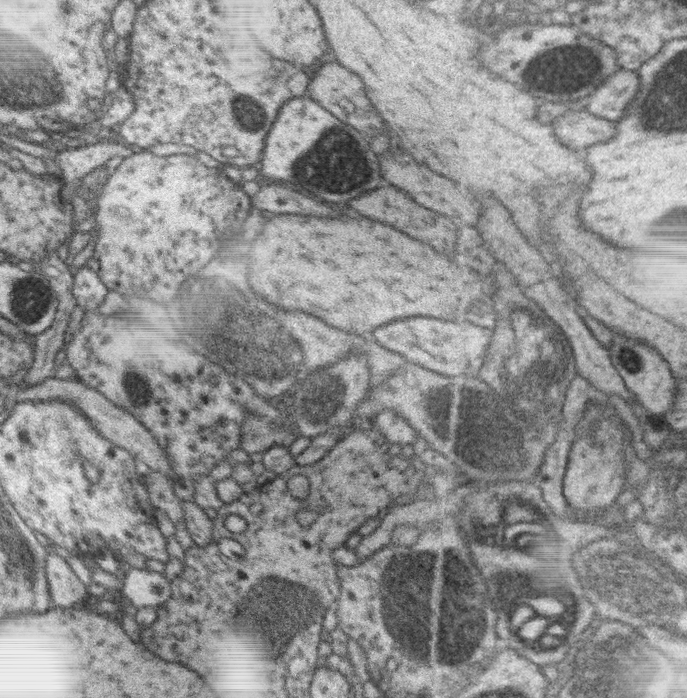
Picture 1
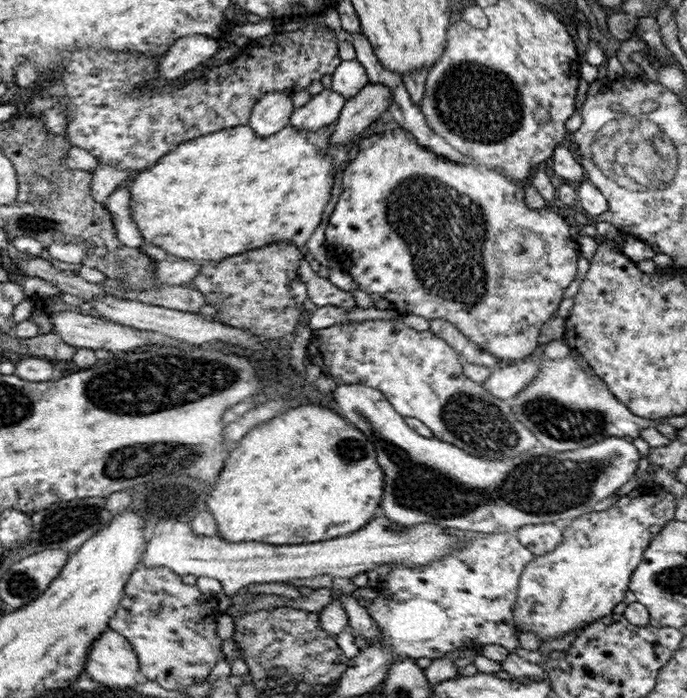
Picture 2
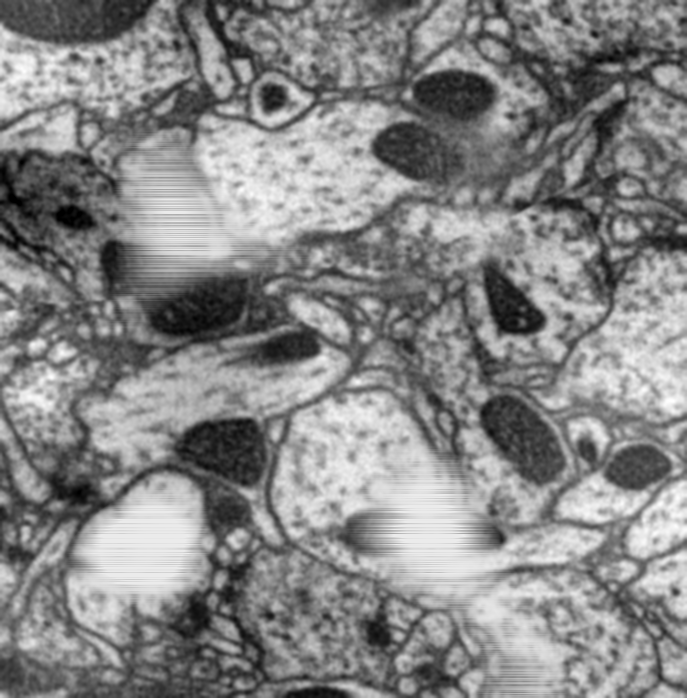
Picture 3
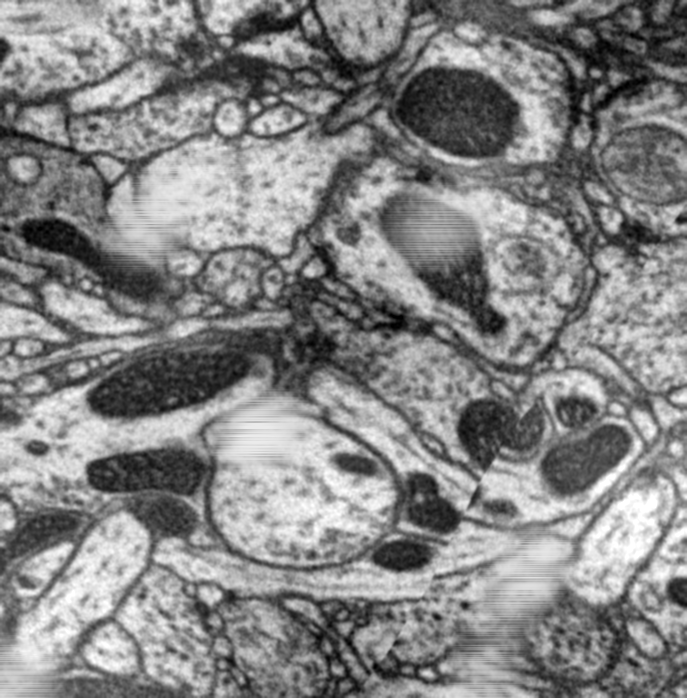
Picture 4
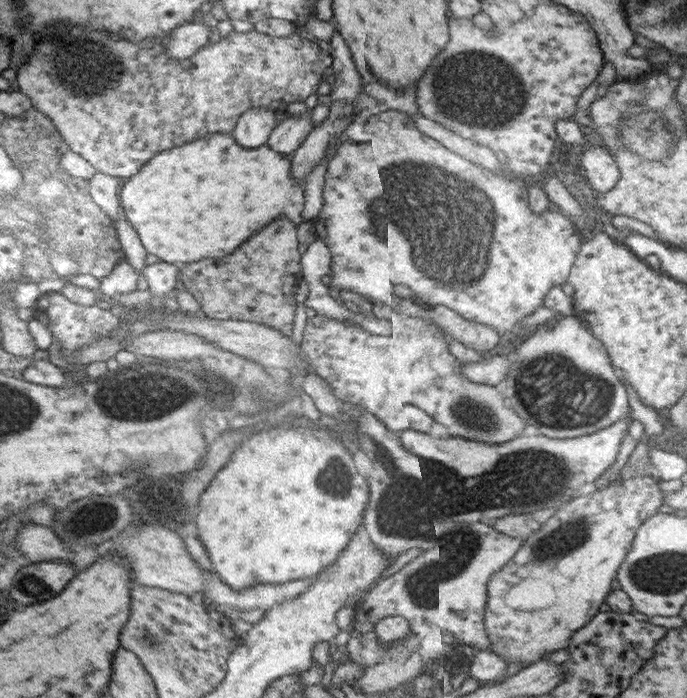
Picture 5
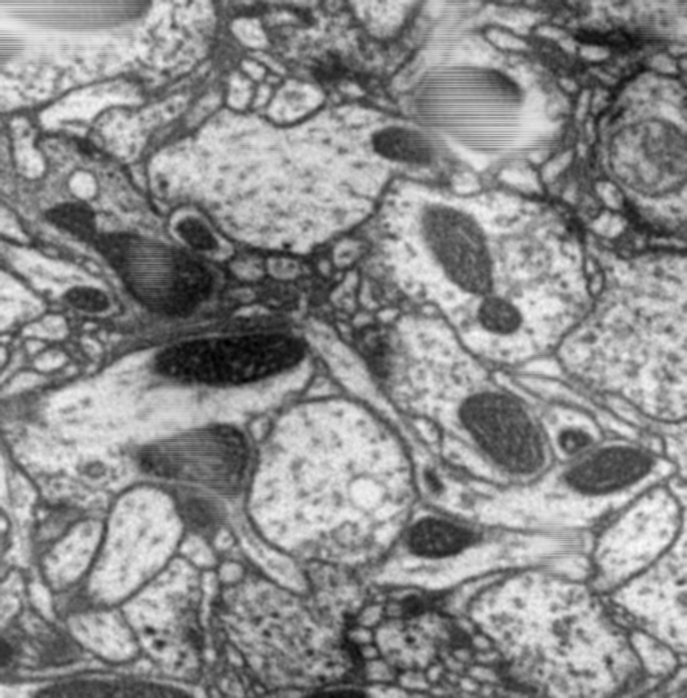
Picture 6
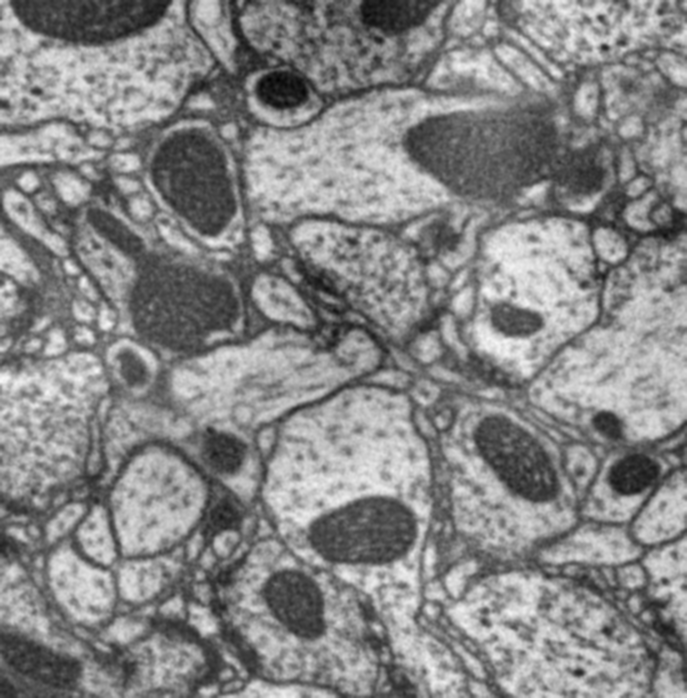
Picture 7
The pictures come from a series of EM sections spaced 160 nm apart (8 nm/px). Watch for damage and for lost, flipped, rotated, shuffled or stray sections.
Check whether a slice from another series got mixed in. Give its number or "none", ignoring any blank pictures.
1

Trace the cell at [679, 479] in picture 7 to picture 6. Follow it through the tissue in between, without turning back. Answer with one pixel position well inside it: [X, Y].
[650, 527]

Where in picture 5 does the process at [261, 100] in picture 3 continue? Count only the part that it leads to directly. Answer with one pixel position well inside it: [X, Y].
[289, 137]

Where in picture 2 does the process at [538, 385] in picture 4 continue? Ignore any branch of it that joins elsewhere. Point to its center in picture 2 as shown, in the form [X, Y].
[506, 383]

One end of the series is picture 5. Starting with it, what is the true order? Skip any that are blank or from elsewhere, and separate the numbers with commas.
5, 2, 4, 6, 3, 7

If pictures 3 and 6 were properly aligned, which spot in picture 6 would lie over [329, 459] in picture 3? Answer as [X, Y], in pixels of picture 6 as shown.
[316, 462]

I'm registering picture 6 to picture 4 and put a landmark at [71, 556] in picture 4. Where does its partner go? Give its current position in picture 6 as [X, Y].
[84, 553]

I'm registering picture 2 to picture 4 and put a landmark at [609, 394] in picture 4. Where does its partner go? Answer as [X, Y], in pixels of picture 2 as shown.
[606, 419]

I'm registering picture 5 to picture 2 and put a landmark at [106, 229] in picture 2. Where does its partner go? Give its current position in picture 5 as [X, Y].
[115, 232]

